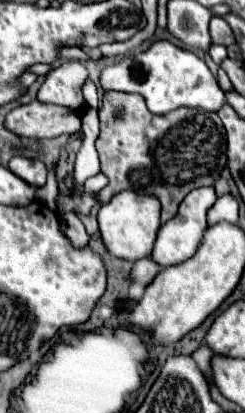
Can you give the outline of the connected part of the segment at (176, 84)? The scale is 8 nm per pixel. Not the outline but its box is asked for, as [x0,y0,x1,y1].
[100,40,224,114]

